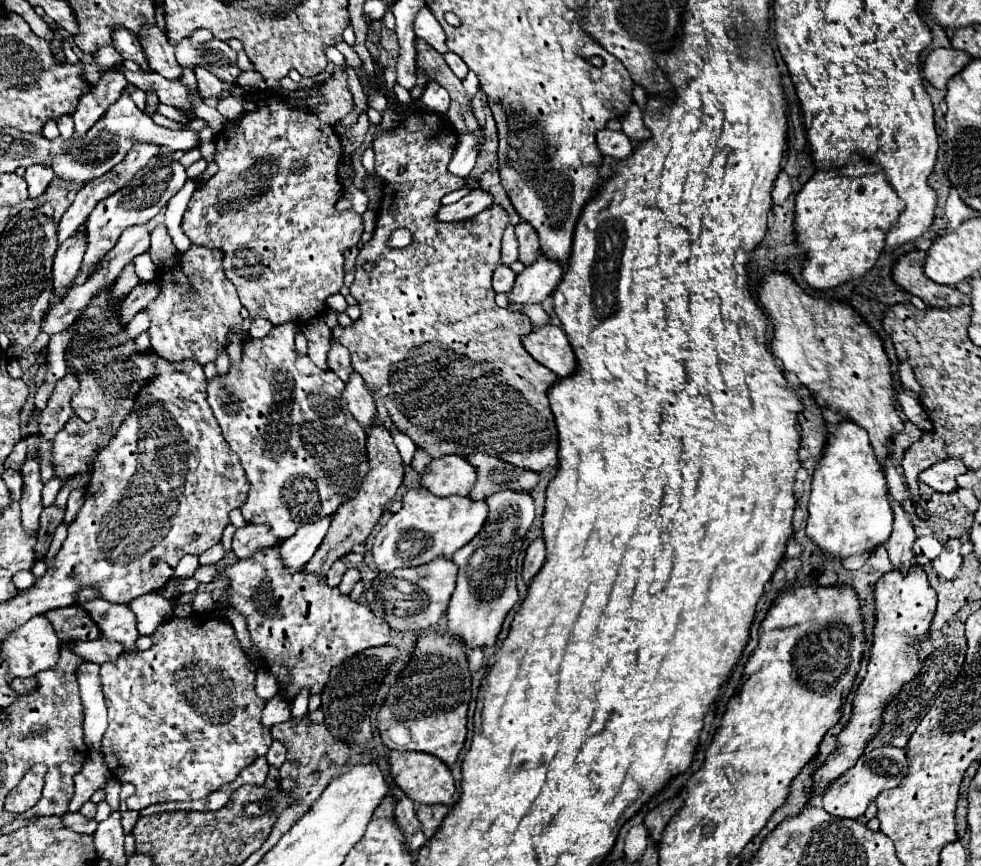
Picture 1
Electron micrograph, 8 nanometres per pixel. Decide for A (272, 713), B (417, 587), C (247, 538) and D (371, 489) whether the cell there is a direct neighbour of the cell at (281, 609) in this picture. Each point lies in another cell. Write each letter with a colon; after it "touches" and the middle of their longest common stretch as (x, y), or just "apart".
A: touches (283, 698)
B: touches (380, 617)
C: touches (257, 552)
D: touches (312, 574)

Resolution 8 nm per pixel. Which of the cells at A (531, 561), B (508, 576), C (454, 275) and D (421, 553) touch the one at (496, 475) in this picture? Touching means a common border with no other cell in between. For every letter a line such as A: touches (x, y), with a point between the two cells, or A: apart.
A: apart
B: touches (507, 489)
C: touches (503, 460)
D: touches (474, 500)

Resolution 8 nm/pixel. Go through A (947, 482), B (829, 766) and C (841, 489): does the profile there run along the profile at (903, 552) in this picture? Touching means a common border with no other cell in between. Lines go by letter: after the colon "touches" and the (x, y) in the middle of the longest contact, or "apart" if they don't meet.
A: apart
B: touches (903, 572)
C: touches (891, 530)

